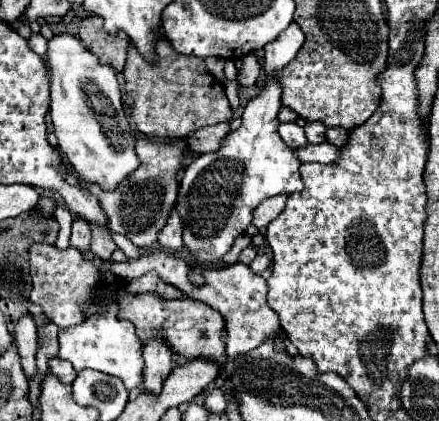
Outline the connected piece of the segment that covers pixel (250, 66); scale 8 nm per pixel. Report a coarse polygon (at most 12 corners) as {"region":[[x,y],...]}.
{"region":[[254,54],[242,58],[240,86],[254,86],[260,78],[260,62]]}

